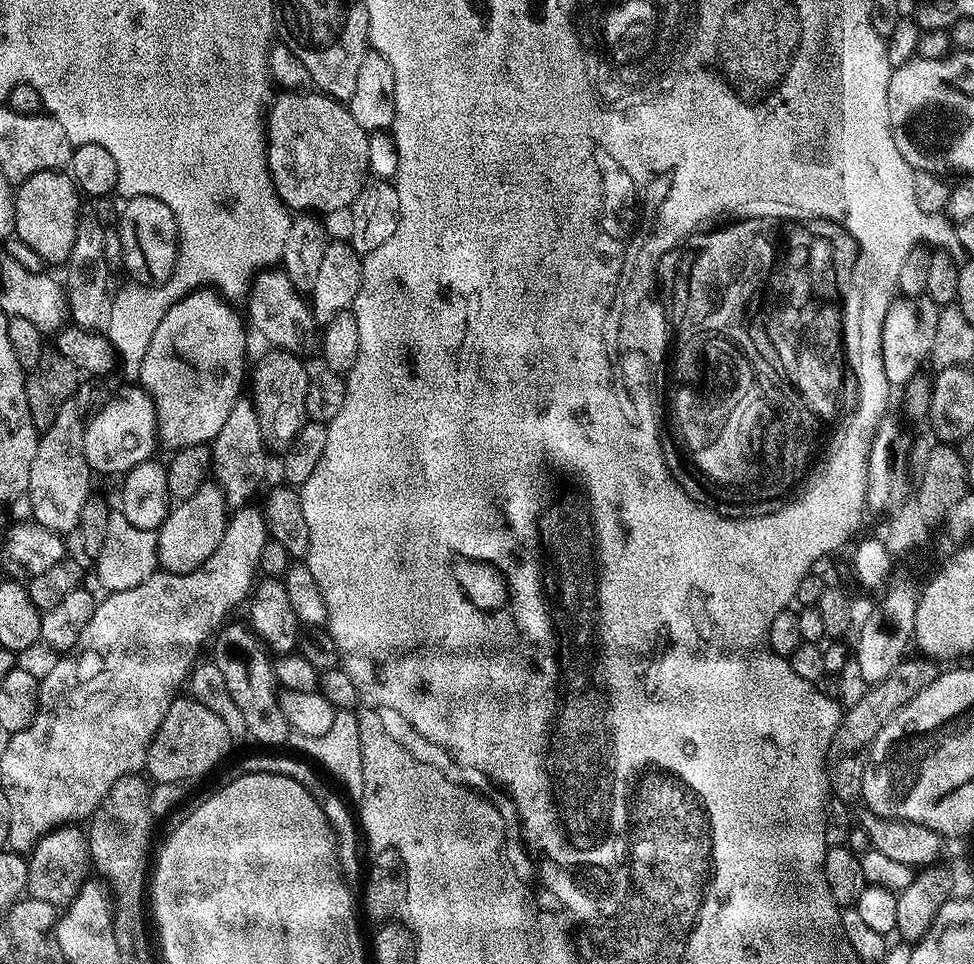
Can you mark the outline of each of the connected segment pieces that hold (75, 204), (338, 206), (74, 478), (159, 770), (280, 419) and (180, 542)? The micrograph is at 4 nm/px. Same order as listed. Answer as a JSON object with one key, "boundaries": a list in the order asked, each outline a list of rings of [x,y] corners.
{"boundaries":[[[[63,171],[39,172],[30,178],[19,181],[18,187],[14,192],[14,236],[15,239],[26,242],[26,246],[30,246],[30,250],[34,250],[34,254],[38,254],[38,258],[42,258],[45,265],[63,266],[68,263],[70,258],[70,250],[74,250],[74,234],[76,233],[76,223],[82,215],[80,208],[81,193],[75,184],[72,183],[71,176]]],[[[301,90],[299,92],[279,93],[280,97],[271,101],[270,107],[266,112],[266,159],[268,162],[268,176],[272,179],[272,189],[276,191],[277,198],[285,208],[296,214],[321,214],[320,212],[340,212],[351,209],[354,198],[358,190],[366,182],[366,173],[368,172],[368,159],[366,158],[366,146],[368,145],[368,136],[354,122],[354,118],[348,112],[347,107],[341,101],[335,100],[333,96],[325,96],[319,90]]],[[[69,402],[58,410],[58,418],[54,418],[54,426],[40,433],[38,450],[34,454],[34,462],[30,462],[28,475],[28,491],[26,501],[32,507],[31,519],[61,534],[75,533],[80,527],[82,506],[86,498],[93,495],[92,467],[86,462],[86,454],[82,450],[84,424],[81,421],[75,403]]],[[[177,695],[170,702],[170,710],[166,710],[166,718],[162,718],[162,726],[158,726],[152,736],[146,761],[147,775],[157,784],[179,780],[199,781],[199,776],[204,776],[219,766],[220,759],[233,744],[226,725],[208,707],[192,699],[191,695]]],[[[268,350],[268,353],[250,368],[250,399],[258,414],[258,426],[269,453],[280,454],[290,446],[298,430],[306,423],[306,386],[310,375],[295,351]]],[[[206,482],[190,498],[179,501],[169,511],[164,524],[156,532],[159,567],[165,572],[186,574],[198,570],[218,550],[228,529],[230,509],[222,490],[214,482]]]]}

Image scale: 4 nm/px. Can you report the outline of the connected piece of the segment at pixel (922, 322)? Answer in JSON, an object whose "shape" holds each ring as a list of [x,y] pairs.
{"shape":[[[927,294],[900,296],[889,303],[882,322],[882,367],[889,385],[905,386],[921,373],[920,366],[932,355],[940,309],[941,305],[934,303]]]}

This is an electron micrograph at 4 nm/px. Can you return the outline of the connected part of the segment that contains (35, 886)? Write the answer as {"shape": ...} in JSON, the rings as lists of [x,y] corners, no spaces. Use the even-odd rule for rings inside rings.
{"shape":[[[65,826],[50,830],[32,848],[27,861],[27,895],[42,902],[50,902],[58,910],[63,909],[76,897],[78,890],[82,890],[85,880],[90,876],[92,855],[87,831],[80,826]]]}

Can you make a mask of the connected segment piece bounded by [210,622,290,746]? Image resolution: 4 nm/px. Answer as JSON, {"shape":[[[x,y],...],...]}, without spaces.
{"shape":[[[225,623],[215,633],[214,643],[211,645],[211,663],[216,664],[218,670],[222,670],[222,678],[226,681],[226,687],[230,689],[230,698],[234,698],[242,719],[246,721],[248,736],[256,739],[260,746],[287,745],[290,729],[286,722],[286,714],[282,714],[276,675],[272,669],[273,657],[268,657],[263,652],[265,649],[258,643],[256,633],[247,623],[231,623]]]}

